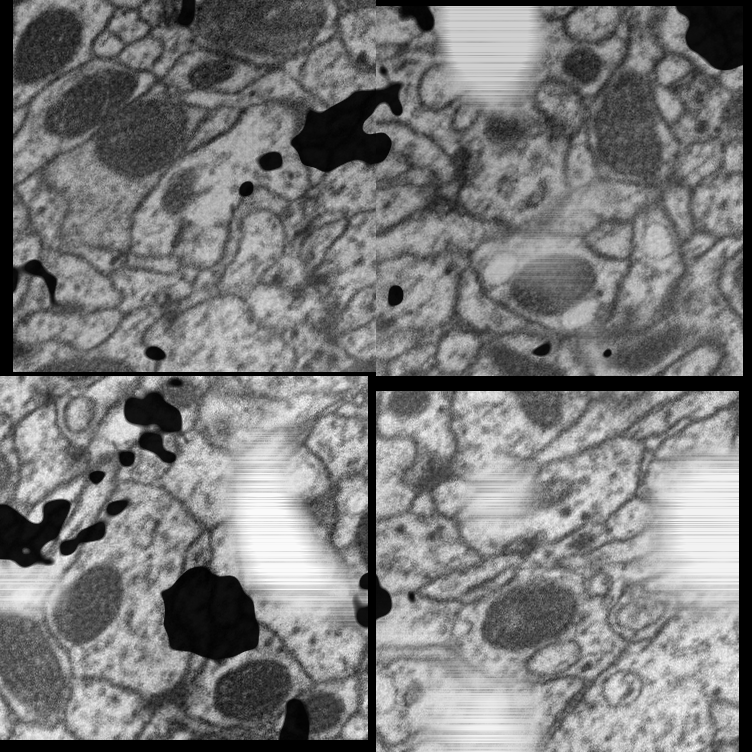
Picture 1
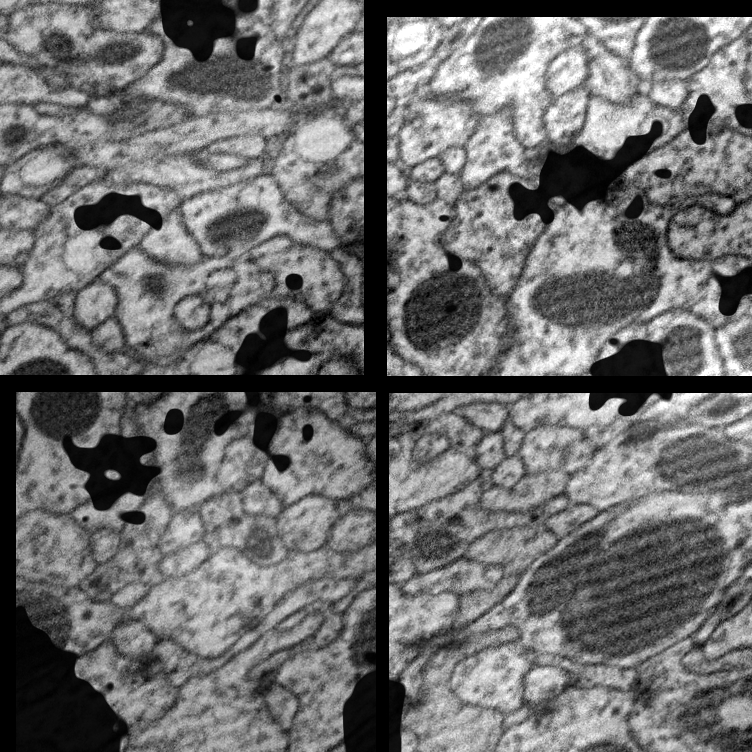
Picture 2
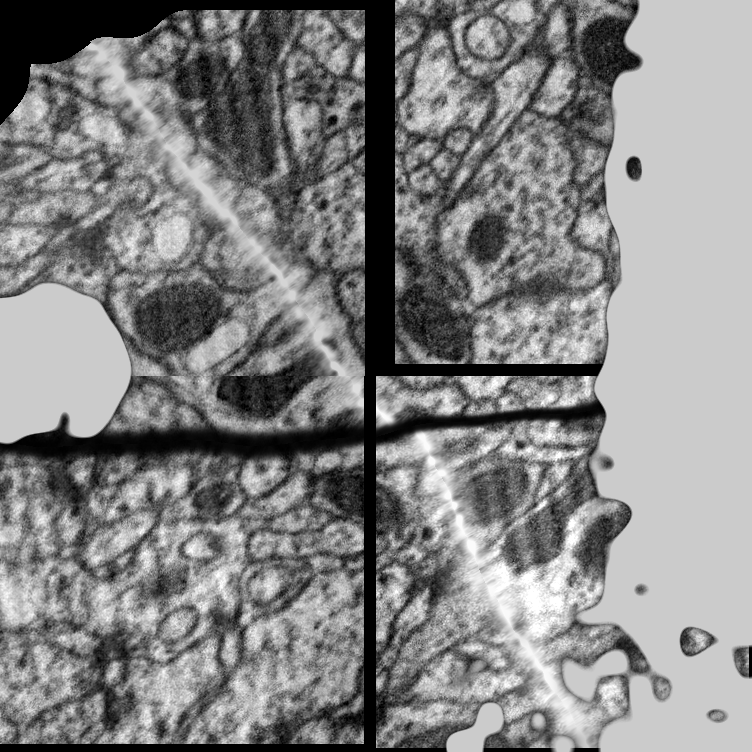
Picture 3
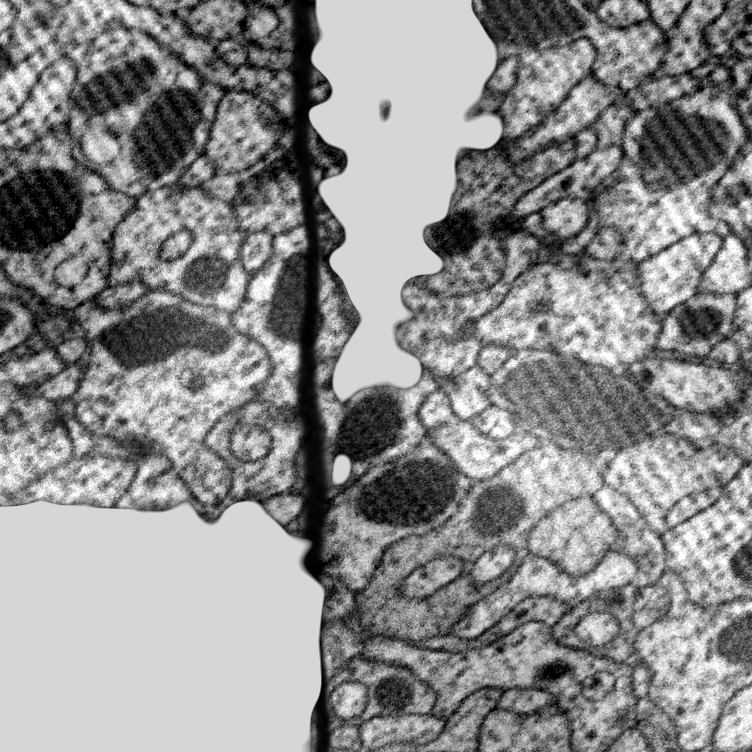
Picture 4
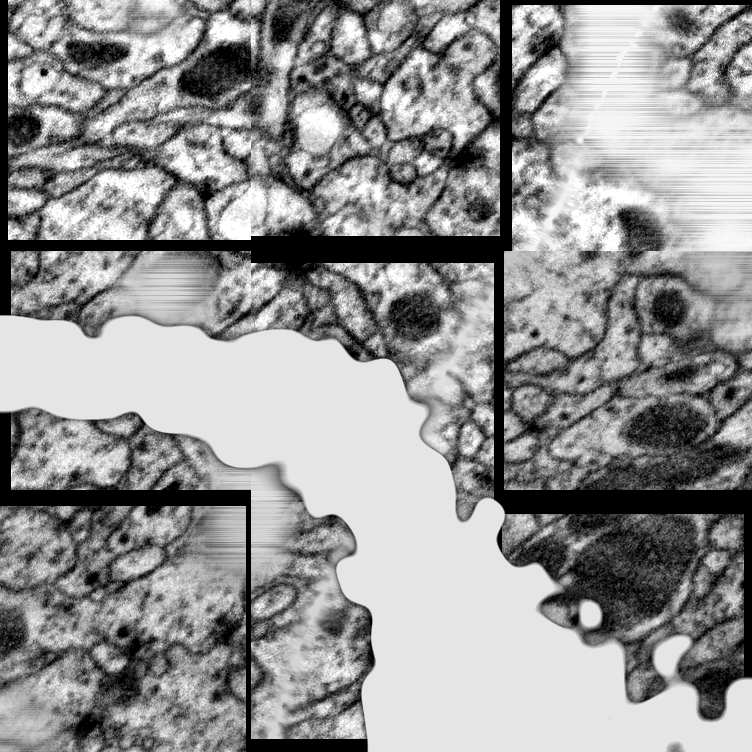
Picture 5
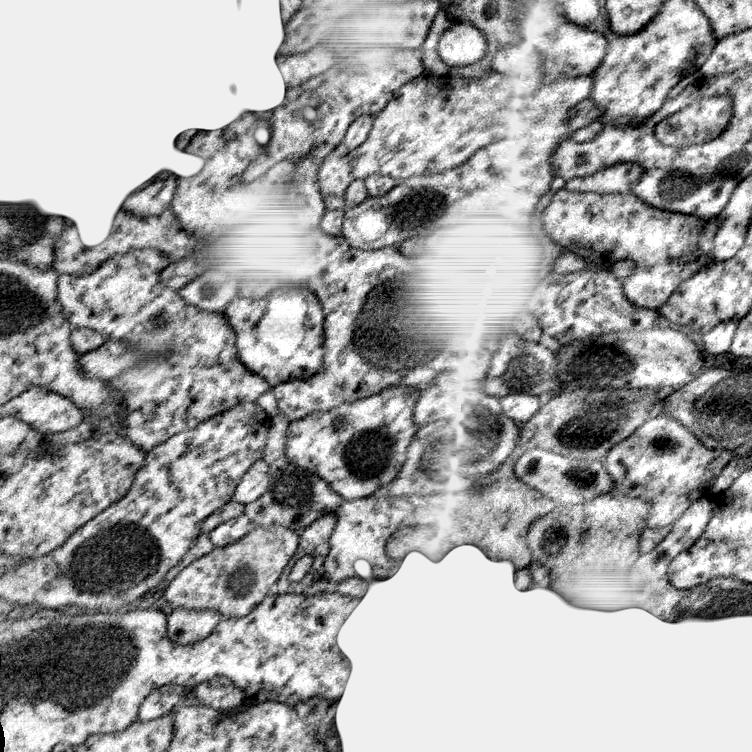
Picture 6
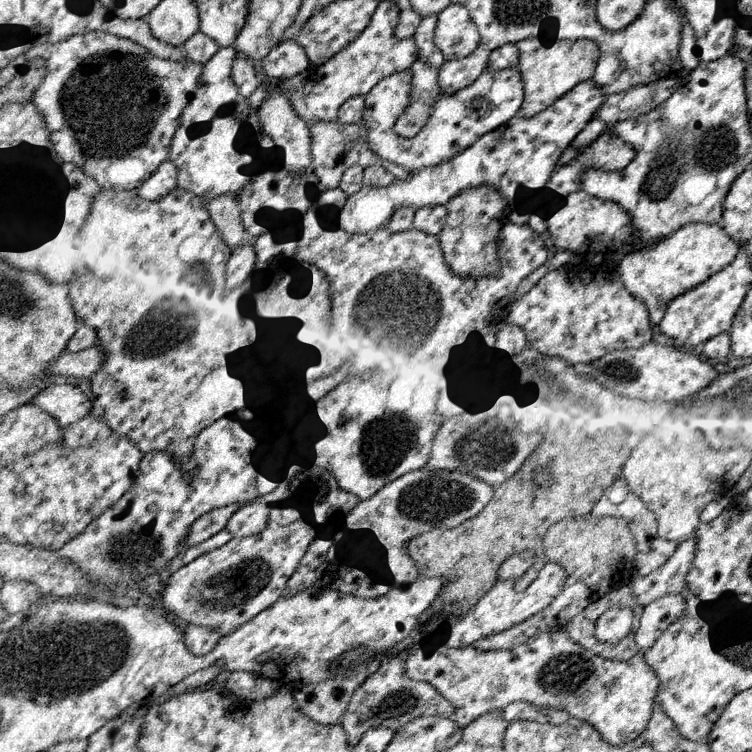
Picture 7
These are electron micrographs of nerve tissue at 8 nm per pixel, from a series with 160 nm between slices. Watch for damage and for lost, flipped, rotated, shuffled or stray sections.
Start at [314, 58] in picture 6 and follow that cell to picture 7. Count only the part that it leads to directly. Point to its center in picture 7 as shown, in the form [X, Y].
[290, 60]

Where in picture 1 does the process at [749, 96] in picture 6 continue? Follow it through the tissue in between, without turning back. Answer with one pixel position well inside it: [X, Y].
[303, 479]

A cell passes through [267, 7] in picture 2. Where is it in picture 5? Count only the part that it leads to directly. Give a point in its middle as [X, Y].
[252, 0]

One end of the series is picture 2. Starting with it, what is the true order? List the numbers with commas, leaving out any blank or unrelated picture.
2, 5, 3, 1, 4, 7, 6

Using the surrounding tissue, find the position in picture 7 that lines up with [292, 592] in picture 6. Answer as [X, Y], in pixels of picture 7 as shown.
[301, 586]

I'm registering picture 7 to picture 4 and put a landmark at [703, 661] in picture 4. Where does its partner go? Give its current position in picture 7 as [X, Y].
[717, 663]

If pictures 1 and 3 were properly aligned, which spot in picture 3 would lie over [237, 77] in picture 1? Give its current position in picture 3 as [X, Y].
[590, 424]

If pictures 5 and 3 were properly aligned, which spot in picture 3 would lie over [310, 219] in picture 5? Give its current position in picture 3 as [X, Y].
[299, 245]

